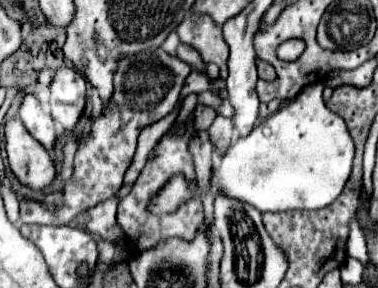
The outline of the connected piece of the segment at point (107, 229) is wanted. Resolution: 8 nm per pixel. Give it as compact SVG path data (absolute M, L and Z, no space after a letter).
M113 196L113 198L109 198L107 202L101 202L99 206L91 208L91 210L89 210L91 220L89 220L87 228L89 228L91 232L99 234L99 236L101 236L103 240L107 240L107 242L119 240L119 244L125 246L125 234L121 232L117 220L115 220L117 204L119 204L119 198Z

